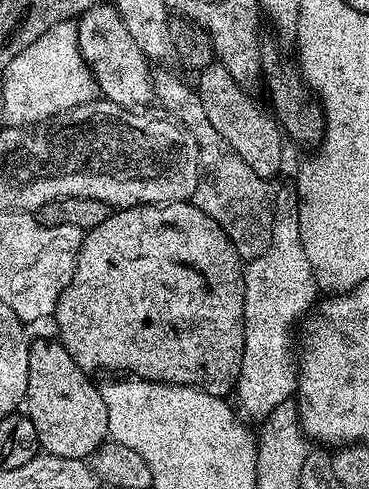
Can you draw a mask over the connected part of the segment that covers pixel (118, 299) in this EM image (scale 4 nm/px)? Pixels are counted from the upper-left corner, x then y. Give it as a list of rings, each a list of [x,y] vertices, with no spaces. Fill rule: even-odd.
[[[194,202],[148,203],[112,210],[111,215],[105,221],[101,221],[101,225],[97,225],[83,236],[75,272],[69,285],[61,293],[53,316],[53,324],[55,323],[56,329],[59,330],[58,342],[63,344],[63,348],[69,353],[69,357],[73,357],[75,364],[88,373],[95,373],[98,367],[104,367],[107,371],[130,373],[140,379],[151,379],[154,383],[179,383],[183,387],[199,387],[210,395],[230,396],[234,392],[236,381],[239,380],[245,345],[243,272],[244,268],[241,266],[235,246],[229,241],[221,225],[217,225],[217,221],[213,221],[213,217],[206,215],[200,207],[195,206]]]

